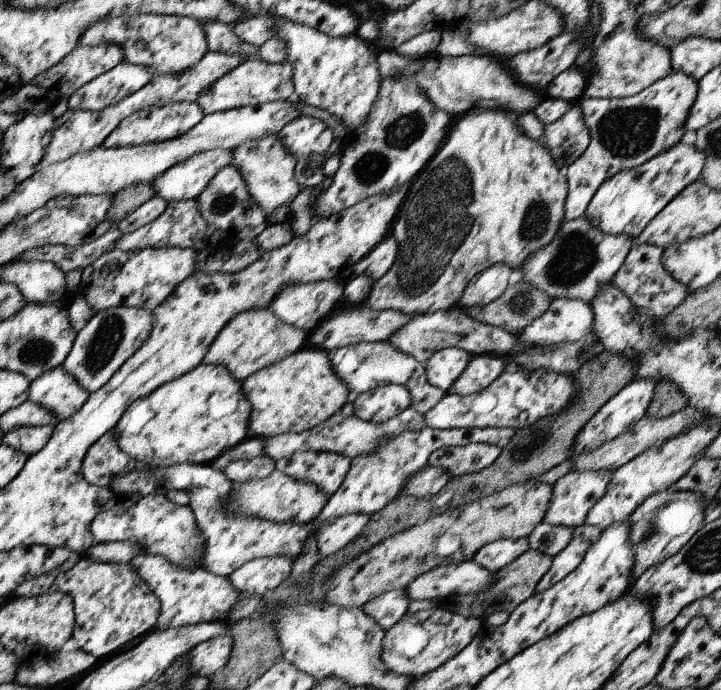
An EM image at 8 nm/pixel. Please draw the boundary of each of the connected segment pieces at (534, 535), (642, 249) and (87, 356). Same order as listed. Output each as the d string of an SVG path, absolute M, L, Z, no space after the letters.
M542 521L527 536L529 548L539 550L551 557L556 556L570 542L573 532L573 528L552 526Z
M634 243L625 257L624 264L618 269L614 283L635 304L636 308L646 311L650 316L665 317L691 293L687 284L680 282L667 271L663 263L664 249L651 244Z
M110 307L95 311L88 324L77 331L73 347L62 368L89 393L96 392L131 357L150 336L153 312L136 307Z

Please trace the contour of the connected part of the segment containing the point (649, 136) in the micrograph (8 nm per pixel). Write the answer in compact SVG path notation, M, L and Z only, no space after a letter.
M672 72L631 97L583 96L577 100L591 139L586 150L568 167L566 221L576 220L585 214L589 200L605 180L620 171L643 165L682 140L686 119L697 99L697 82L684 73Z

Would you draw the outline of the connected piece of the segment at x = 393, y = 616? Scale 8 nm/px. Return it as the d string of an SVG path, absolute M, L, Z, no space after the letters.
M396 589L375 596L360 608L387 631L405 616L410 601L406 590Z

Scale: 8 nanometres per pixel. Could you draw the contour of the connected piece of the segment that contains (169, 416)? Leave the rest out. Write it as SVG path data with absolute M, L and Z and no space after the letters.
M200 363L195 369L135 400L112 432L119 447L140 466L208 465L250 436L252 405L239 381L224 366Z

